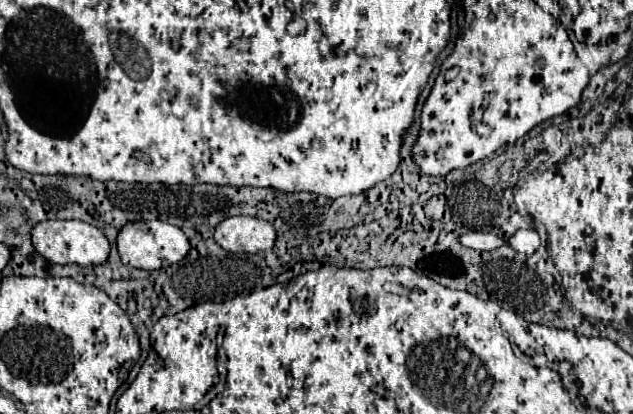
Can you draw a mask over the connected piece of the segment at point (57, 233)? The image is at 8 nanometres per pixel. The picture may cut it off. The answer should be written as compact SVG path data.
M77 219L69 221L41 221L31 229L31 241L39 255L43 255L51 263L59 265L99 265L109 257L109 241L107 237L93 225Z

